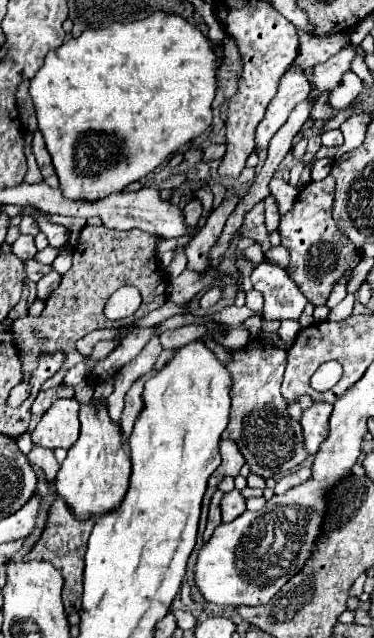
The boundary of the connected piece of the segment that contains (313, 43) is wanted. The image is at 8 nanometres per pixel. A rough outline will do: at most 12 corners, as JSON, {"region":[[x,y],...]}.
{"region":[[300,31],[298,61],[314,67],[328,61],[346,45],[342,33],[310,37]]}

